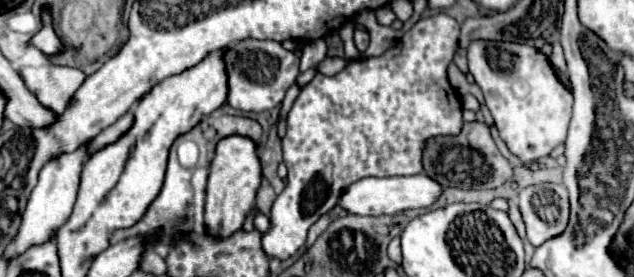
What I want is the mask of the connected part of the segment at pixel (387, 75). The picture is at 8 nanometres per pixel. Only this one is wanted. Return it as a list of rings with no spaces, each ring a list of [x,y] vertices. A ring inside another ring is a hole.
[[[422,16],[402,38],[382,56],[352,60],[336,76],[316,74],[294,100],[288,116],[288,130],[282,140],[288,184],[276,198],[270,214],[272,228],[264,234],[262,246],[268,256],[286,260],[304,246],[308,228],[332,208],[338,206],[344,190],[366,176],[402,176],[422,172],[424,144],[432,136],[456,136],[462,130],[460,94],[450,86],[446,68],[458,48],[460,24],[446,16]]]

